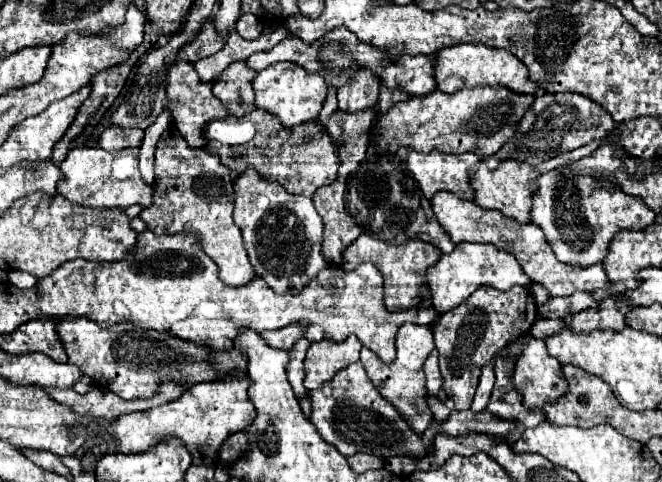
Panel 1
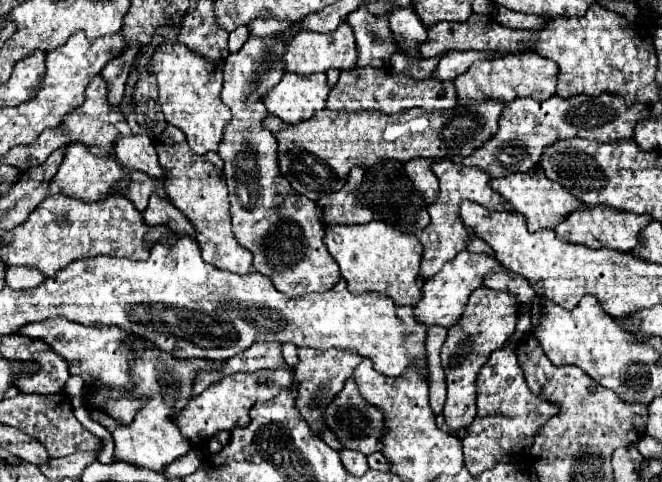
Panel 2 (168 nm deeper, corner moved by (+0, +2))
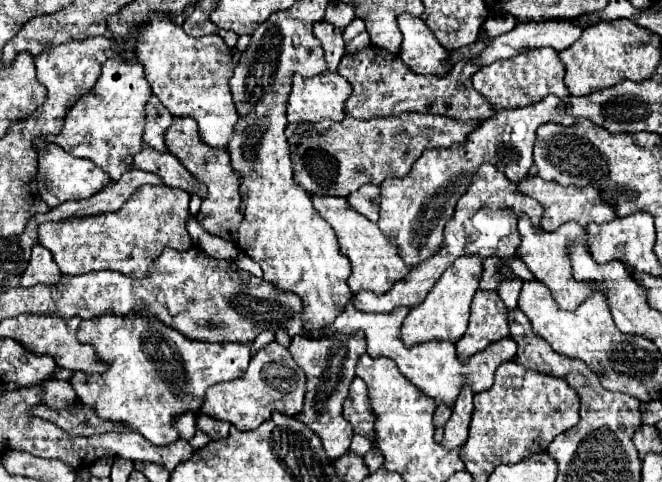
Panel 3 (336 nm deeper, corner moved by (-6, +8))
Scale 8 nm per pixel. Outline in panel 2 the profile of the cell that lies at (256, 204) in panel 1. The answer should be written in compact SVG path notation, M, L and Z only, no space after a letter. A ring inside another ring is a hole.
M250 36L236 54L230 54L226 58L222 102L230 108L232 120L224 128L224 138L216 152L224 160L224 178L232 204L230 208L232 226L238 242L252 252L256 272L270 278L276 290L280 290L288 298L294 298L294 296L304 296L308 292L326 292L330 290L330 286L338 284L342 276L336 260L330 256L324 244L324 224L320 224L316 202L298 196L298 192L294 192L294 188L280 174L278 152L276 152L278 142L270 130L262 128L262 120L268 116L262 98L266 96L266 90L272 90L272 86L276 86L282 74L286 72L286 68L282 66L282 50L286 50L286 42L280 40L278 36L270 36L270 38Z

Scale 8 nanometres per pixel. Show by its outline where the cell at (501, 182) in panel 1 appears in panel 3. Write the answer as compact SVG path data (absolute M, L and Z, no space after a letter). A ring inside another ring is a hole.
M528 174L524 176L520 182L518 182L518 192L522 194L528 194L532 198L536 198L542 208L544 208L544 214L542 214L542 220L540 220L540 226L542 230L556 230L560 224L564 222L578 222L580 226L588 226L590 222L596 222L596 224L604 224L612 218L616 218L612 206L600 196L600 192L596 192L596 188L576 188L576 186L560 186L556 184L554 180L546 182L542 180L538 174Z

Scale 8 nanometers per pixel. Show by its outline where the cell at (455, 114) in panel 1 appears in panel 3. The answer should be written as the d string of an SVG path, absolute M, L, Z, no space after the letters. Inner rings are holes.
M408 112L402 116L376 116L370 120L356 120L352 116L346 116L342 122L322 120L322 122L288 124L286 126L286 138L288 138L290 148L292 148L292 164L294 164L294 176L296 176L294 182L310 194L348 196L366 182L380 184L388 176L406 176L410 172L410 166L414 164L414 160L426 148L464 144L468 134L472 130L476 130L478 124L480 124L478 120L460 122L460 120L454 120L448 116L420 114L420 112Z

